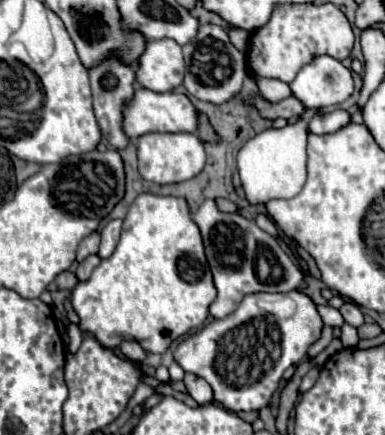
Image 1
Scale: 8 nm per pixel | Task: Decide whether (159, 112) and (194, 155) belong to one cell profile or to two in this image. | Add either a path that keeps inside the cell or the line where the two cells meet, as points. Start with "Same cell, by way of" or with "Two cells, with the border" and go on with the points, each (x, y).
Two cells, with the border (135, 142), (140, 137), (142, 137), (142, 135), (147, 135), (148, 133), (155, 132), (188, 132), (196, 134)

